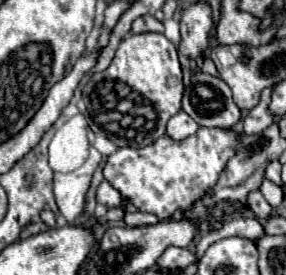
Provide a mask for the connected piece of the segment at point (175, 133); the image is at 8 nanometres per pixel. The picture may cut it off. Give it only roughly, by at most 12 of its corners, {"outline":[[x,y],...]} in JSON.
{"outline":[[184,110],[168,120],[168,134],[174,140],[192,136],[198,130]]}

